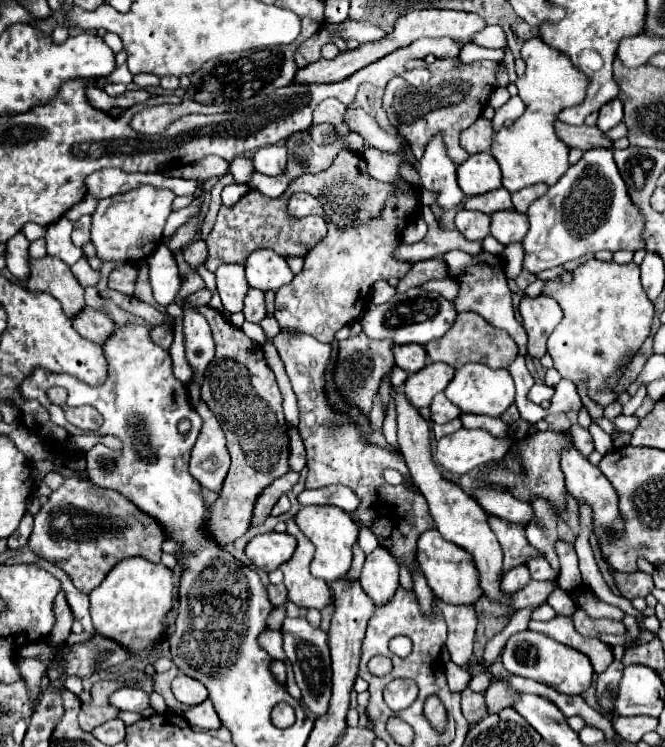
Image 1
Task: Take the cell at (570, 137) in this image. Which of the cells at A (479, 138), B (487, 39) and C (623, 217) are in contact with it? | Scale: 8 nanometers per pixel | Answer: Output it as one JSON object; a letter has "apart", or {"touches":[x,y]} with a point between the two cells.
{"A":"apart","B":"apart","C":{"touches":[598,147]}}

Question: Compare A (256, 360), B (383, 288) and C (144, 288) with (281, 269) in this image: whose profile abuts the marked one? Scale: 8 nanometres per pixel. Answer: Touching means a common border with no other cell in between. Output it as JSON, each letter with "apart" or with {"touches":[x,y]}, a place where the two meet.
{"A":"apart","B":"apart","C":"apart"}

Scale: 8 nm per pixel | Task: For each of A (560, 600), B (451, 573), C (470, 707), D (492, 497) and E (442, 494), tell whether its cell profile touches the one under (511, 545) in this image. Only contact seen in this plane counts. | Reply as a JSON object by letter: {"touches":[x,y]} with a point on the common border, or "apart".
{"A":"apart","B":"apart","C":"apart","D":{"touches":[507,519]},"E":{"touches":[498,543]}}

